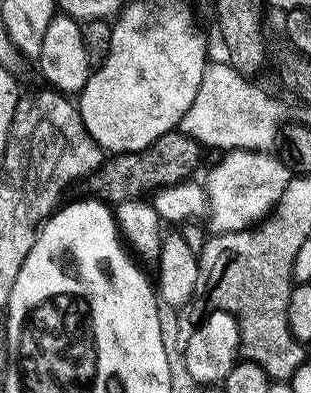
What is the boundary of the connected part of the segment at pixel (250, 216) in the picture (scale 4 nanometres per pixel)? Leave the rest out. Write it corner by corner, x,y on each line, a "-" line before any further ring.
231,151
210,175
208,194
210,203
209,225
220,235
249,231
258,226
278,206
284,189
288,189
292,172
281,158
257,151

